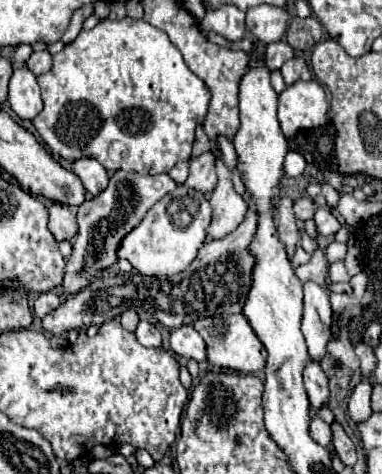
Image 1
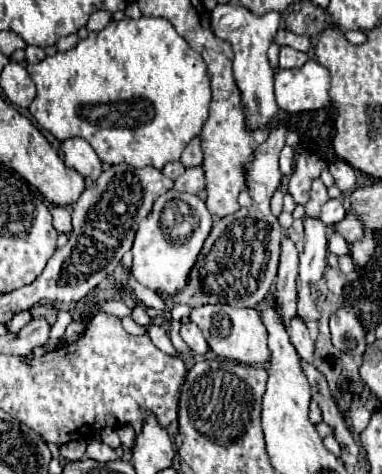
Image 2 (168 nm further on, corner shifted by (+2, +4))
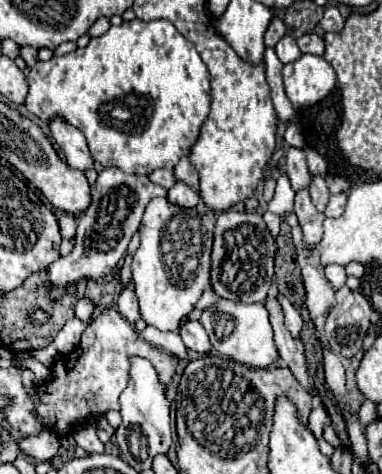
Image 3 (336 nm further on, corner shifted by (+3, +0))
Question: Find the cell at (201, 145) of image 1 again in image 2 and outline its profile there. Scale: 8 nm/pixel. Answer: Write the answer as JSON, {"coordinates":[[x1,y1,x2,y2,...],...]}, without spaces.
{"coordinates":[[199,137,191,139,191,143,185,147,185,151,181,155,181,163,185,167,195,167,195,165,203,163,203,149,201,149,201,139]]}

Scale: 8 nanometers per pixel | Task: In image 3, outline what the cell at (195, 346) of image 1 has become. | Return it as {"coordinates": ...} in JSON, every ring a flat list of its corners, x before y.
{"coordinates":[[186,321,180,329,180,335,184,339,184,345,194,353,206,355,212,349,212,345,208,341,208,335,206,335,204,327,200,325,200,321]]}

